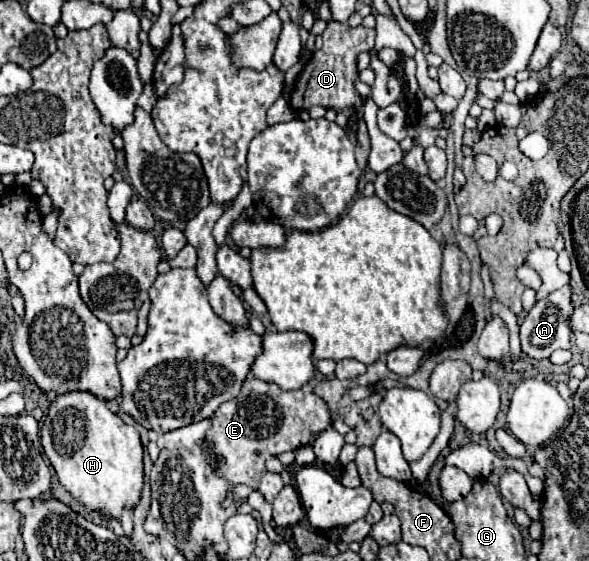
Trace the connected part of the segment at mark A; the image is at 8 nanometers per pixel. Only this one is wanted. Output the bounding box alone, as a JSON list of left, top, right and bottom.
[521,284,573,360]

